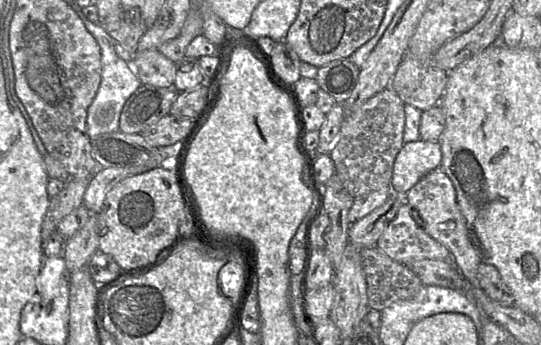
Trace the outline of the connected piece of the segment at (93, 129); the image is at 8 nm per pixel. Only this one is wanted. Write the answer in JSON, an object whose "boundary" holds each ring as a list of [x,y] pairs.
{"boundary":[[[82,19],[87,30],[94,36],[101,50],[101,82],[93,102],[87,110],[86,128],[90,139],[105,133],[119,131],[120,114],[125,102],[142,84],[131,63],[120,58],[111,51],[107,42],[107,32],[99,24]]]}

